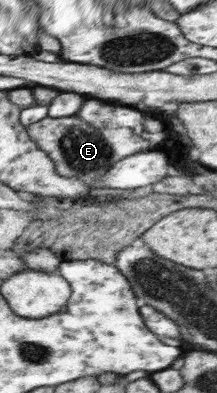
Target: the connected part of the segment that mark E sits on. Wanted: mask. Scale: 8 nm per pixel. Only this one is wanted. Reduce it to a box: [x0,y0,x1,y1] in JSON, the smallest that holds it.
[27,116,147,188]

